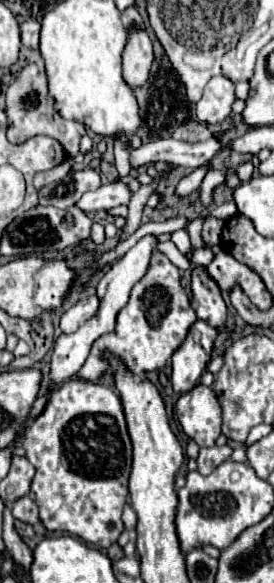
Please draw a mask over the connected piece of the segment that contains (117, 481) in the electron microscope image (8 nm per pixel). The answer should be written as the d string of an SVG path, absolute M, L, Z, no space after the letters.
M62 382L20 444L36 468L28 496L38 504L44 528L76 534L98 548L112 546L124 530L122 508L132 468L132 444L118 394L96 382Z

